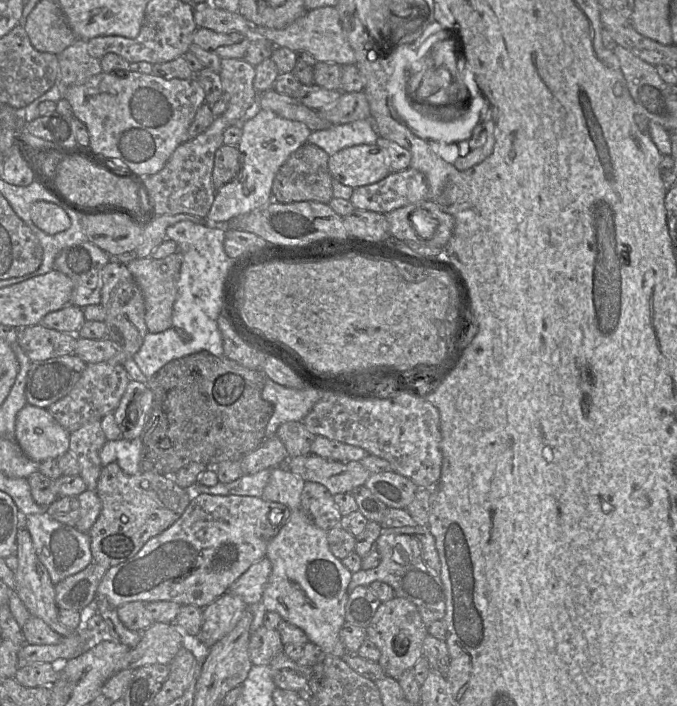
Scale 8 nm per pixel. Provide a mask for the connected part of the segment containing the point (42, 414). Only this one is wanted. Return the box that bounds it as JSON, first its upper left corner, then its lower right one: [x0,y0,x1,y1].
[15,404,69,461]

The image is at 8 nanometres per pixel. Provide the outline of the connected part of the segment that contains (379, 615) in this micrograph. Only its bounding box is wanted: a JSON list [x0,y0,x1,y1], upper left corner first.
[366,596,429,680]

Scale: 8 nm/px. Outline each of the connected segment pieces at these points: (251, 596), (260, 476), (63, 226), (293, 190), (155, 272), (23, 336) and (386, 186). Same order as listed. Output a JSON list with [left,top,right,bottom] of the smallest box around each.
[[227,557,272,607],[188,469,271,497],[30,200,71,235],[272,143,333,204],[127,252,182,333],[18,324,76,362],[350,167,429,214]]

